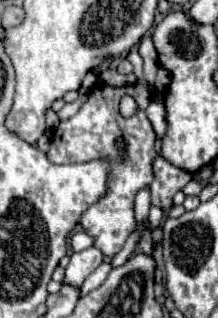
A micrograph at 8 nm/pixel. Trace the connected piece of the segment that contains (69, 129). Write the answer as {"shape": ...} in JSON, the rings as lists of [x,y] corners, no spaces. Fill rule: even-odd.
{"shape":[[[97,84],[91,90],[87,102],[81,106],[81,110],[73,118],[61,122],[51,138],[47,158],[53,164],[73,164],[91,160],[105,160],[109,164],[107,192],[95,204],[91,204],[79,220],[83,232],[93,238],[93,246],[99,248],[105,256],[115,256],[123,248],[129,234],[135,230],[135,194],[141,188],[149,186],[153,180],[151,164],[157,158],[157,152],[153,148],[155,132],[145,116],[145,108],[149,106],[151,98],[153,96],[145,84],[133,84],[125,88],[109,88]],[[125,94],[133,96],[139,104],[139,112],[131,118],[123,118],[119,114],[119,100]]]}

